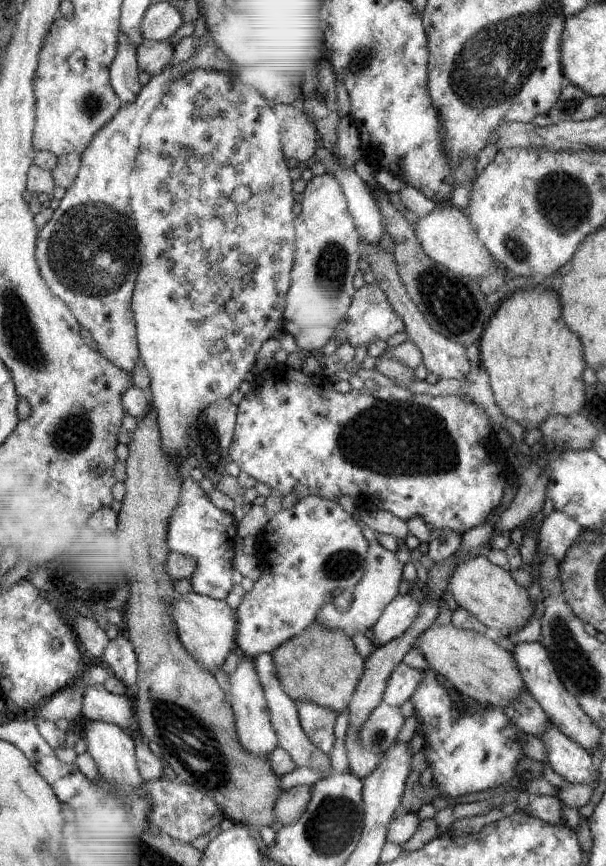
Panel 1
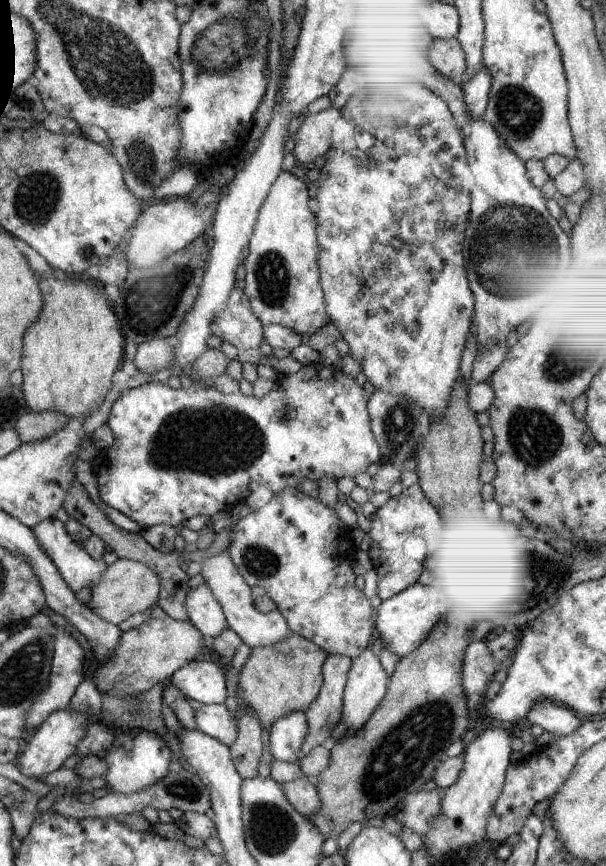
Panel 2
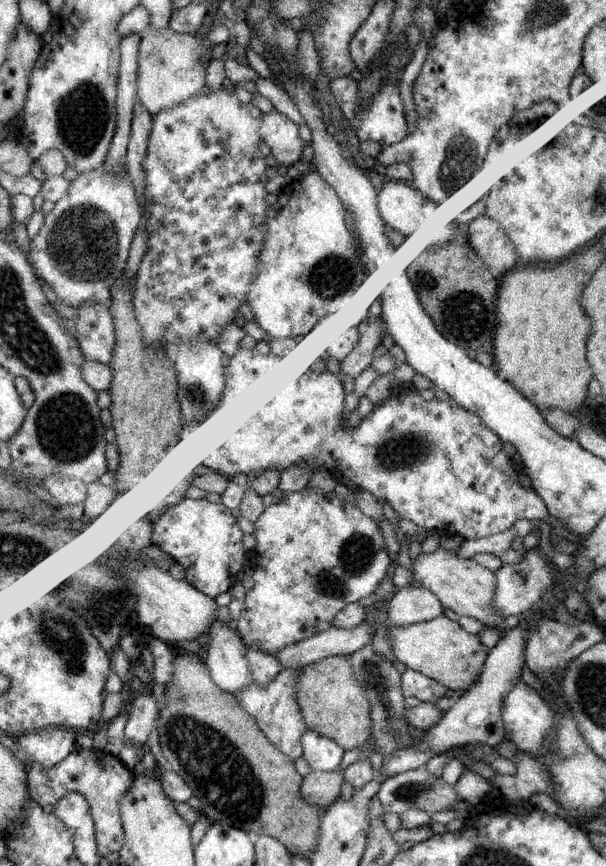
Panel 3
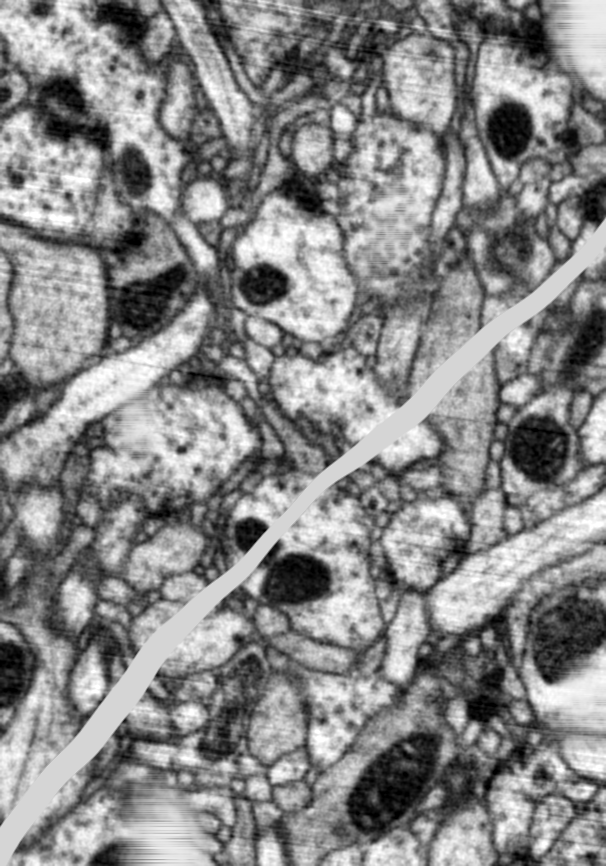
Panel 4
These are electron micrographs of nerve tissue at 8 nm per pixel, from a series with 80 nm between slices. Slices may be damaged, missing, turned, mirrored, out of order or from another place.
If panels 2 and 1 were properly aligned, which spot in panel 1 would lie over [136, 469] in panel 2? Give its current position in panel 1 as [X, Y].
[469, 469]

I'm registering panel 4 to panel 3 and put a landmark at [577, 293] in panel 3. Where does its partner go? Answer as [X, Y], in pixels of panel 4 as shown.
[23, 277]

